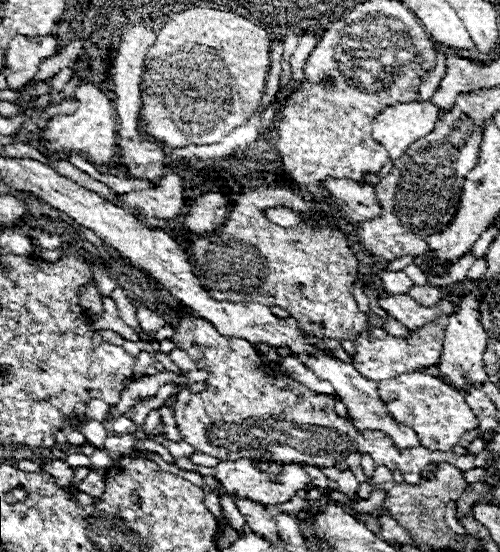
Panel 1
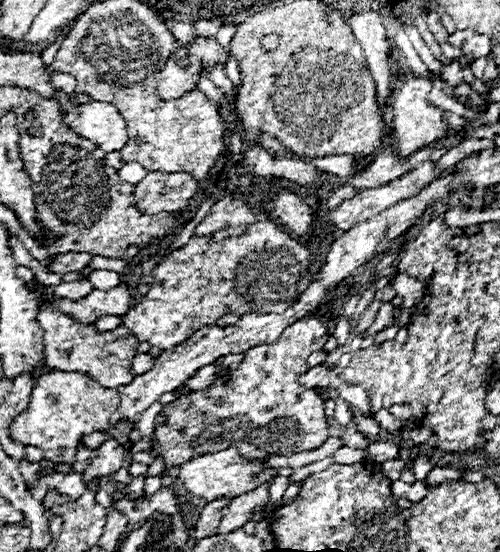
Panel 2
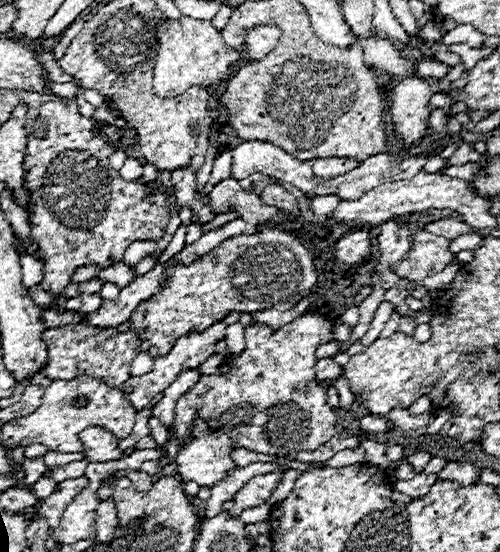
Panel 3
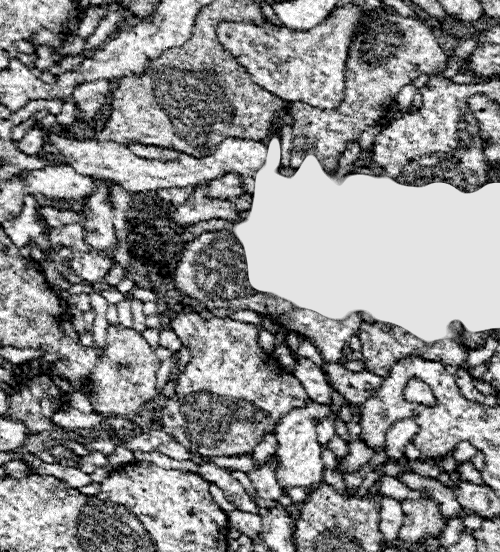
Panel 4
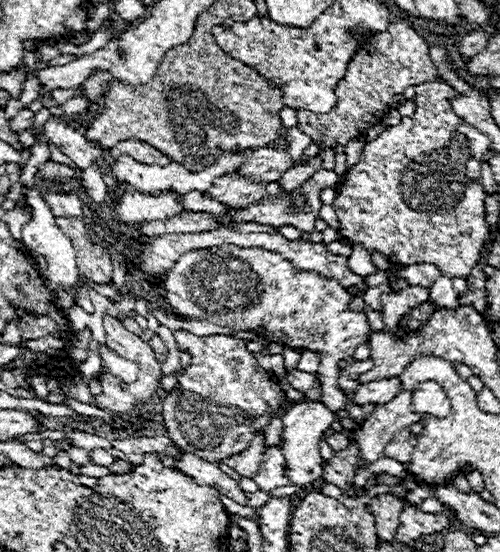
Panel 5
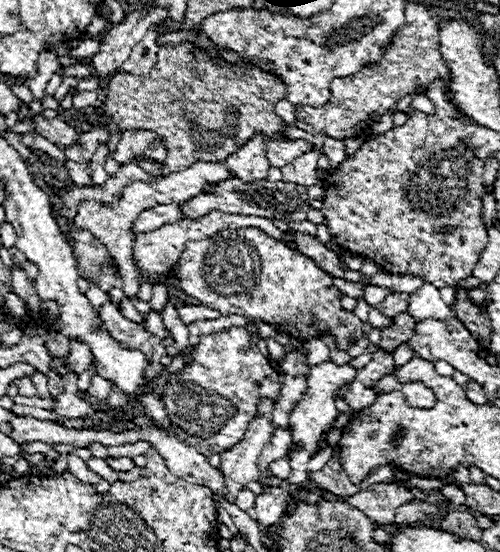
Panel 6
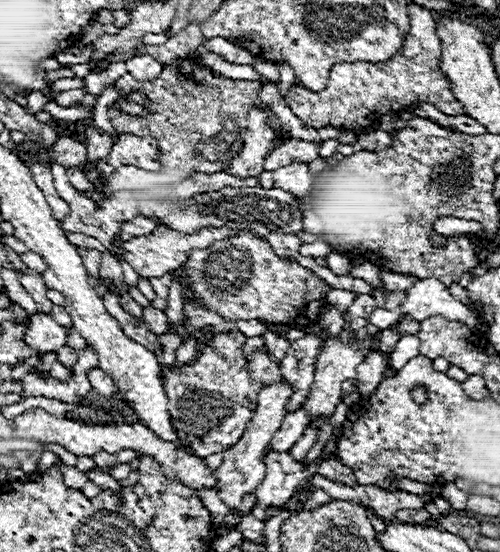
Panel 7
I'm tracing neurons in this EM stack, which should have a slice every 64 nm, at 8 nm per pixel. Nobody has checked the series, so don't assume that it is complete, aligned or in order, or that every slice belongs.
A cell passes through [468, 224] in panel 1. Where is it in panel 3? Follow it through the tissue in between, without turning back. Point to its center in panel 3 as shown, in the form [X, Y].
[3, 159]

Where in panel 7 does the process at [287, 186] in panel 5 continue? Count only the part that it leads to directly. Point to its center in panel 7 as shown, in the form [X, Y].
[295, 179]

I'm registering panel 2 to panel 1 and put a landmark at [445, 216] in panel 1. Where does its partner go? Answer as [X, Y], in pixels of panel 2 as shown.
[53, 210]

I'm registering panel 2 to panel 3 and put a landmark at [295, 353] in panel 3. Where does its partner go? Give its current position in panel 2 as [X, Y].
[293, 356]

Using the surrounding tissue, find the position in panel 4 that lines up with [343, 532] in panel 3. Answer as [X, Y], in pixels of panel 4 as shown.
[152, 530]

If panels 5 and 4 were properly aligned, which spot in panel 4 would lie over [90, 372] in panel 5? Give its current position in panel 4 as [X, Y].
[91, 375]

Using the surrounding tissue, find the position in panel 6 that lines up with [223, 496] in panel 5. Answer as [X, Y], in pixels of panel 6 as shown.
[216, 495]

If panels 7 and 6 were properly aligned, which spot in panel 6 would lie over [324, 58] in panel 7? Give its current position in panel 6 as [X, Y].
[323, 71]

